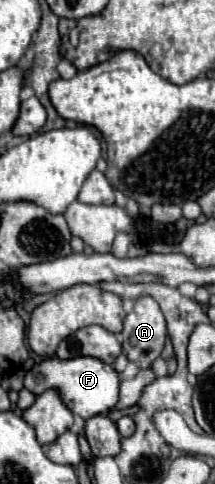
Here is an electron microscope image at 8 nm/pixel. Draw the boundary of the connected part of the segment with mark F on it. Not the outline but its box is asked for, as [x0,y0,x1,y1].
[24,357,120,419]

